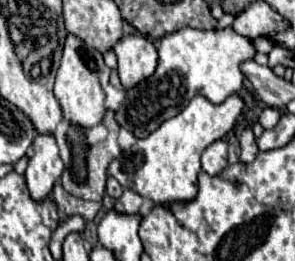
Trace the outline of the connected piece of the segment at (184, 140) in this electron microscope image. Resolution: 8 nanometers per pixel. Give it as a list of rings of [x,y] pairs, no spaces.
[[[233,94],[223,104],[211,104],[205,96],[195,96],[189,106],[151,132],[147,138],[137,140],[135,146],[119,162],[111,162],[109,176],[117,178],[123,188],[137,192],[141,198],[151,198],[155,204],[169,206],[171,202],[189,202],[197,194],[197,174],[201,172],[203,150],[221,140],[233,126],[243,110],[243,100]]]

